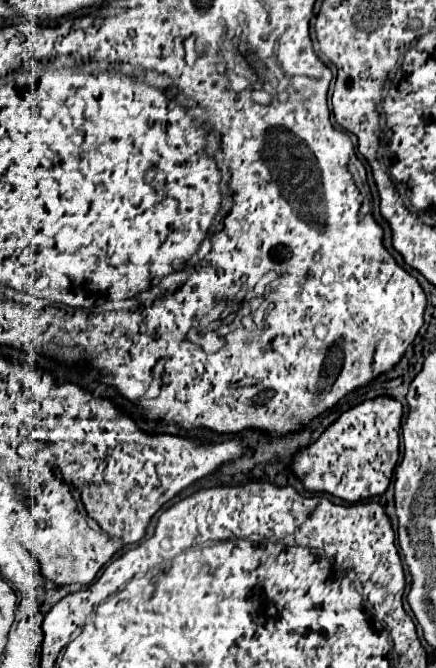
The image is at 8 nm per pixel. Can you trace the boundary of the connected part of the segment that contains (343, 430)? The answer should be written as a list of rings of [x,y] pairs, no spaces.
[[[388,395],[364,401],[344,411],[312,445],[294,453],[290,469],[302,481],[306,491],[330,493],[348,503],[382,495],[388,489],[398,463],[402,417],[402,403]]]

